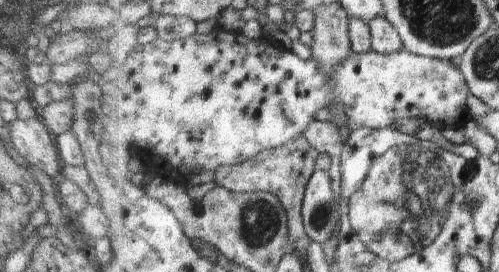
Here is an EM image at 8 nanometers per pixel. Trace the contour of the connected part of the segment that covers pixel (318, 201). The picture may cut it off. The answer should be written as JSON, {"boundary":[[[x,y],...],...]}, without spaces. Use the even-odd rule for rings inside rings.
{"boundary":[[[318,168],[309,180],[303,204],[303,219],[312,240],[325,245],[341,222],[341,204],[329,171]]]}

